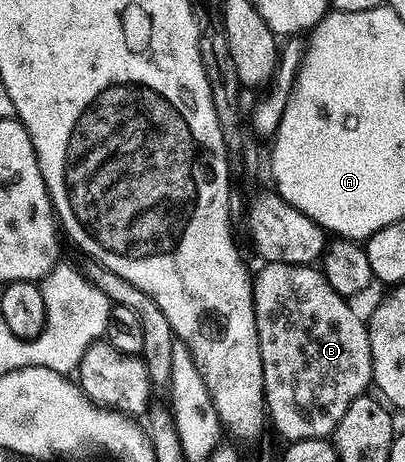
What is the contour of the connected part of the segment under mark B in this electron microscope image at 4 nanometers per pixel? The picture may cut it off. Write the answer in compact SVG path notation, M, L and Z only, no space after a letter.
M271 261L260 266L262 269L255 273L253 282L253 310L255 311L255 323L257 324L257 342L259 343L259 355L261 356L262 387L264 389L264 406L267 408L269 419L273 419L273 425L281 437L286 437L286 442L306 441L307 439L328 438L337 429L339 419L347 415L347 407L355 403L357 397L370 388L373 380L373 360L371 359L371 343L369 342L369 331L363 317L360 317L352 309L350 302L340 297L327 283L324 272L313 265L288 265Z

